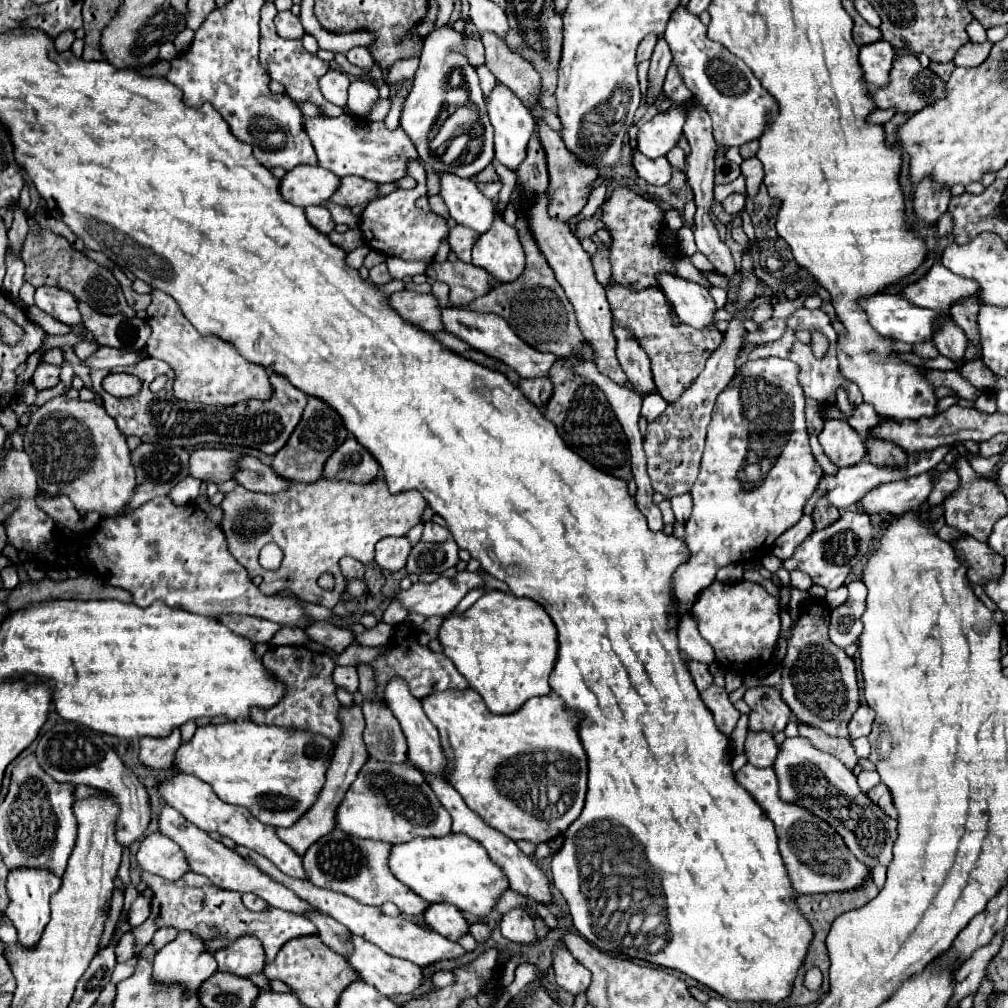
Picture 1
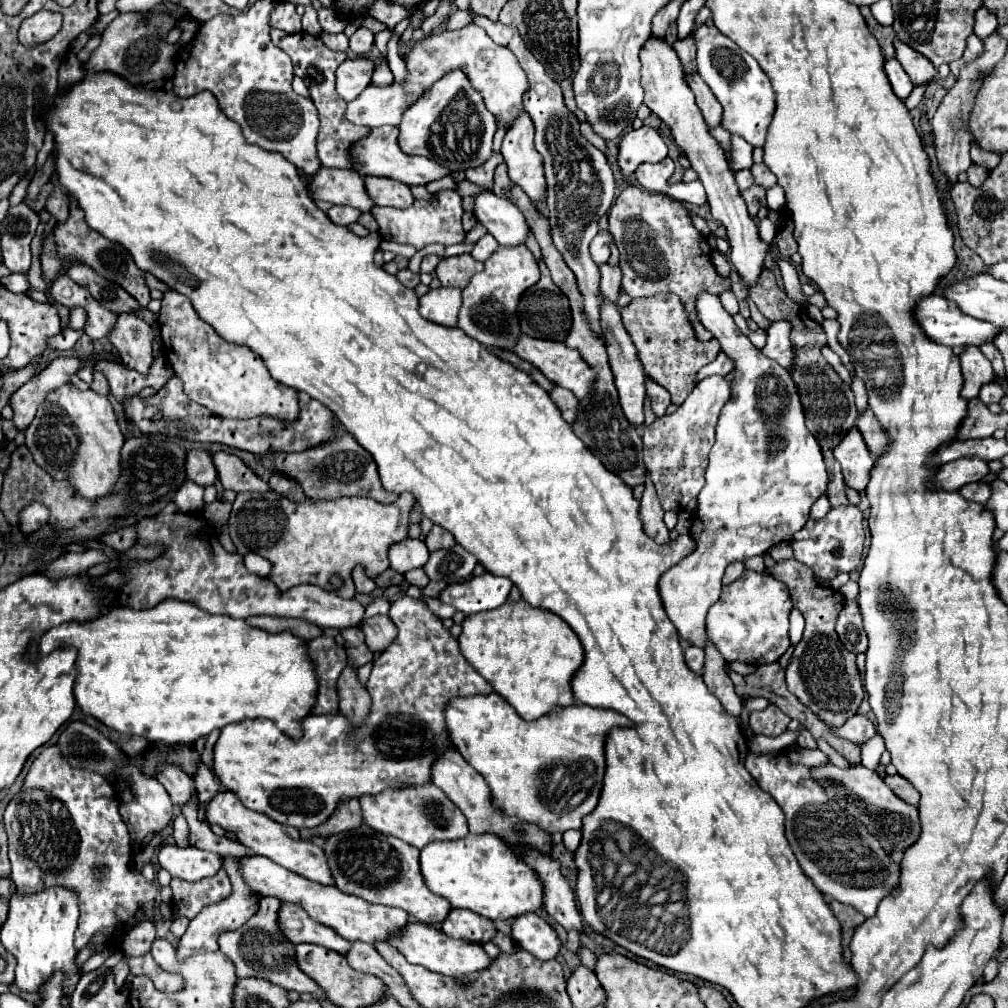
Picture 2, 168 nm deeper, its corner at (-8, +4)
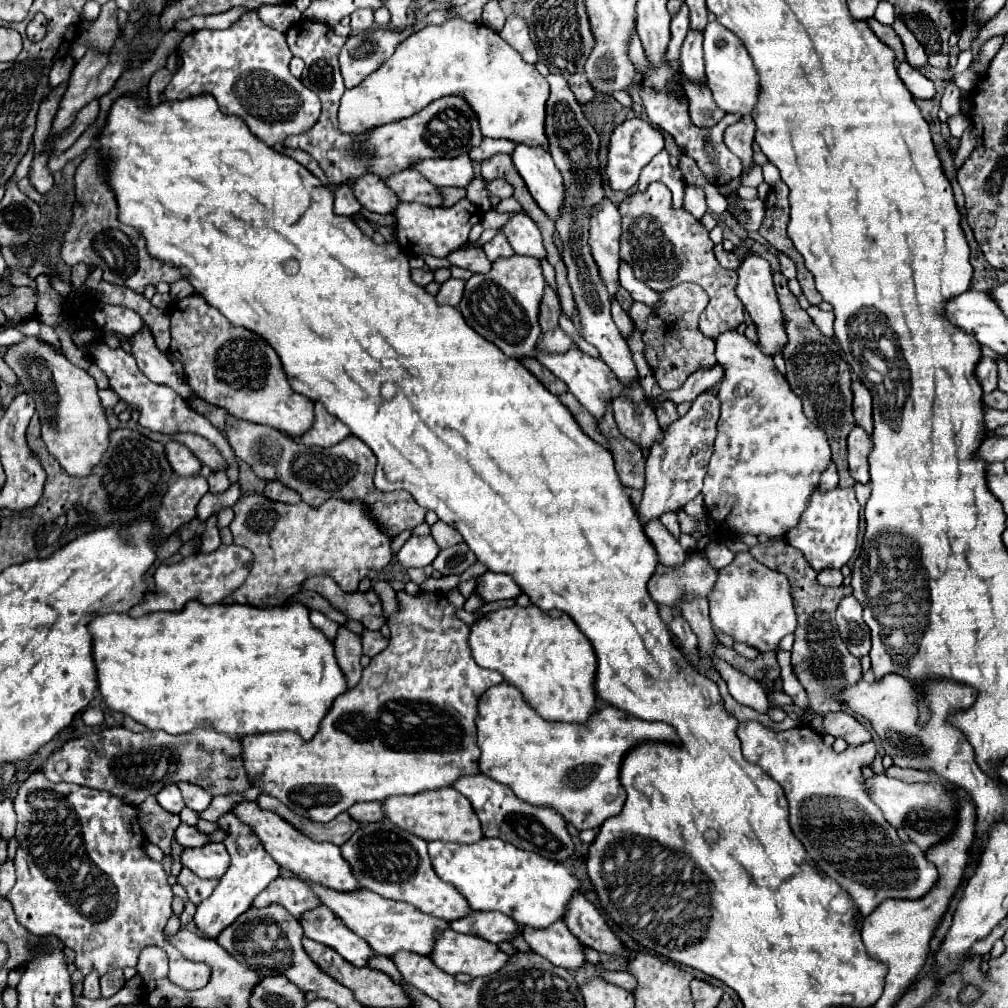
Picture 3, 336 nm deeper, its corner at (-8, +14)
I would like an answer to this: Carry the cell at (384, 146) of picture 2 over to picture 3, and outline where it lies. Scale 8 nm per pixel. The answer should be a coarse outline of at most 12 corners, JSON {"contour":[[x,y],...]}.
{"contour":[[467,154],[415,164],[435,186],[467,188],[473,162]]}

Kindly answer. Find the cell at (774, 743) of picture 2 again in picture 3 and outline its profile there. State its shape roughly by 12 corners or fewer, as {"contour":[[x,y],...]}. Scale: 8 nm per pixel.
{"contour":[[831,712],[823,732],[851,746],[871,740],[871,732],[847,712]]}

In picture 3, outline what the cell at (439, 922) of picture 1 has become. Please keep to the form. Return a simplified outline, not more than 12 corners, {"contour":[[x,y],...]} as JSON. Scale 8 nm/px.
{"contour":[[471,912],[451,928],[493,944],[523,934],[501,912]]}

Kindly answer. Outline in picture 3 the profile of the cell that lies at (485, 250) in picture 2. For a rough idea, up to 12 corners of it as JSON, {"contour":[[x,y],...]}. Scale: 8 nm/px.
{"contour":[[505,234],[483,244],[489,262],[515,254]]}

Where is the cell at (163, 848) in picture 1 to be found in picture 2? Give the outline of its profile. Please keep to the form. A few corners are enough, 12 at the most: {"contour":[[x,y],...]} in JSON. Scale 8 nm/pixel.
{"contour":[[161,844],[159,866],[195,882],[221,868],[221,856]]}

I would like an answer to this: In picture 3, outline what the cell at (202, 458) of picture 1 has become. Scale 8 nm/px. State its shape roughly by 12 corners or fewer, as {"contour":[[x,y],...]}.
{"contour":[[167,442],[175,474],[199,474],[201,462],[183,444]]}

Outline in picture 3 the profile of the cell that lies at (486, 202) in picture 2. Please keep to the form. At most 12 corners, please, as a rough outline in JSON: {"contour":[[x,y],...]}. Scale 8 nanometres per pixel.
{"contour":[[511,214],[503,234],[515,254],[547,258],[541,230]]}

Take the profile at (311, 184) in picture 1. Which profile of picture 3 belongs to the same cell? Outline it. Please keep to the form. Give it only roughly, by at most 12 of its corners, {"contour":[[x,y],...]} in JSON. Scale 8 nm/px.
{"contour":[[361,176],[355,196],[375,214],[393,214],[397,194],[377,176]]}

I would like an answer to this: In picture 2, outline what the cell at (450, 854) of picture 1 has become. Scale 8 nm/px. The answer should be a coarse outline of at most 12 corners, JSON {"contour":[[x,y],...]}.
{"contour":[[495,834],[421,848],[427,888],[489,920],[541,908]]}

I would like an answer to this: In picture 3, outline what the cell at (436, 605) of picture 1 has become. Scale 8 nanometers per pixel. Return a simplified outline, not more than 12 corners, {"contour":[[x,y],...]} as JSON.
{"contour":[[485,572],[477,594],[487,602],[515,600],[519,584],[509,574]]}

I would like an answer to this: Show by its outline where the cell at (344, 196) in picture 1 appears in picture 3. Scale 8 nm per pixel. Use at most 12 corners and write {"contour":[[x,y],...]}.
{"contour":[[407,170],[385,184],[401,202],[443,206],[443,196],[421,172]]}

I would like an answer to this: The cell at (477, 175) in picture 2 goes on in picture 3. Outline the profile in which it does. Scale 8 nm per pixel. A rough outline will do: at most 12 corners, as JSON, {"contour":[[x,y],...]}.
{"contour":[[483,138],[469,150],[473,162],[483,162],[499,152],[511,154],[511,140]]}

